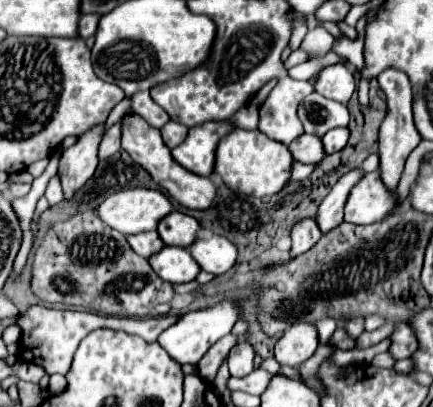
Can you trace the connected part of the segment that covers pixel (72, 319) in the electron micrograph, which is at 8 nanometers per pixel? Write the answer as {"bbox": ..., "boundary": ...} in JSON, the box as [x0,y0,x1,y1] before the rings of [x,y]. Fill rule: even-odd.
{"bbox":[18,305,180,375],"boundary":[[[32,305],[18,321],[22,329],[22,339],[20,339],[20,349],[18,355],[26,359],[28,363],[36,363],[46,369],[46,373],[62,373],[66,375],[72,363],[72,357],[78,349],[78,343],[94,329],[108,327],[108,329],[120,329],[126,333],[140,335],[144,341],[156,341],[158,335],[174,325],[180,317],[178,315],[164,315],[164,317],[146,317],[146,319],[118,319],[118,317],[100,317],[94,313],[84,313],[84,311],[62,311],[62,309],[52,309],[46,305]]]}

